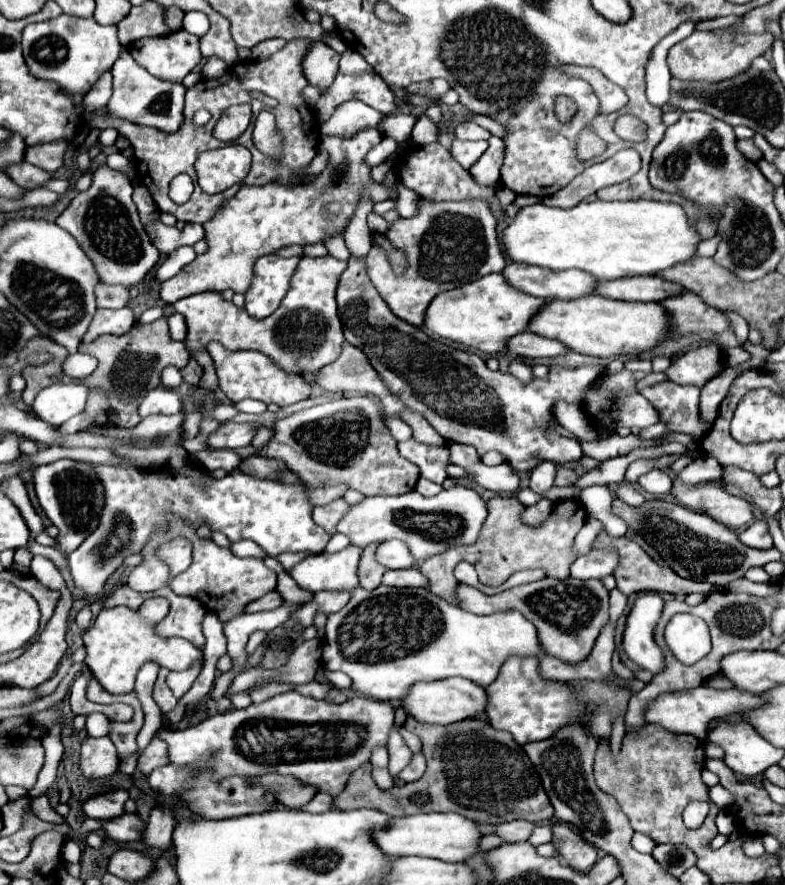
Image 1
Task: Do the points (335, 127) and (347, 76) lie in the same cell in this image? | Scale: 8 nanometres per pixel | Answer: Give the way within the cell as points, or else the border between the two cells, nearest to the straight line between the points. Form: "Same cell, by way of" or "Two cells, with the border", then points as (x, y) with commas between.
Two cells, with the border (319, 124), (326, 123), (338, 106), (350, 100), (362, 101), (364, 104), (385, 115)

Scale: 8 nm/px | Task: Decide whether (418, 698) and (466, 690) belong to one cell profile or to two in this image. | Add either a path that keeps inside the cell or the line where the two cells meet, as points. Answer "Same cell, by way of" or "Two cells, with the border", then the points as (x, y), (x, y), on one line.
Same cell, by way of (442, 690)

